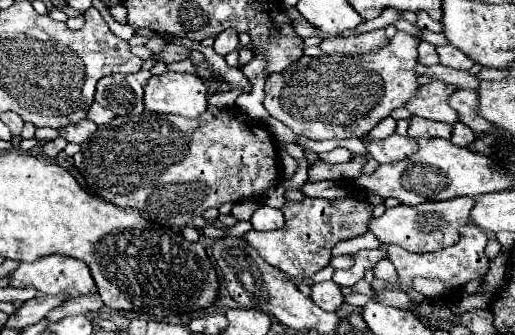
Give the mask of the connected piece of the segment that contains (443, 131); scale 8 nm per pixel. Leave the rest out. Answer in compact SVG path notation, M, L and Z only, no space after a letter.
M411 117L411 125L409 125L409 137L413 137L413 139L419 139L419 137L443 137L443 139L449 139L451 131L453 131L453 125L423 119L423 117Z

